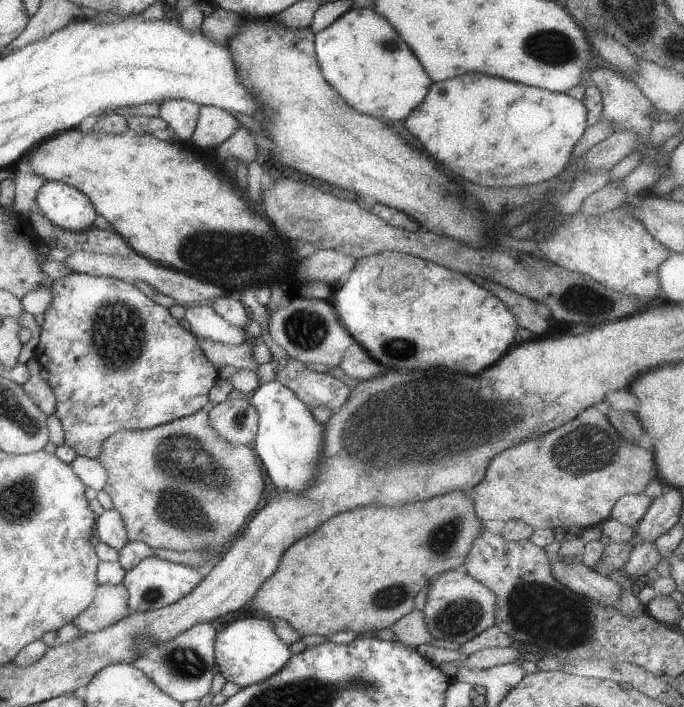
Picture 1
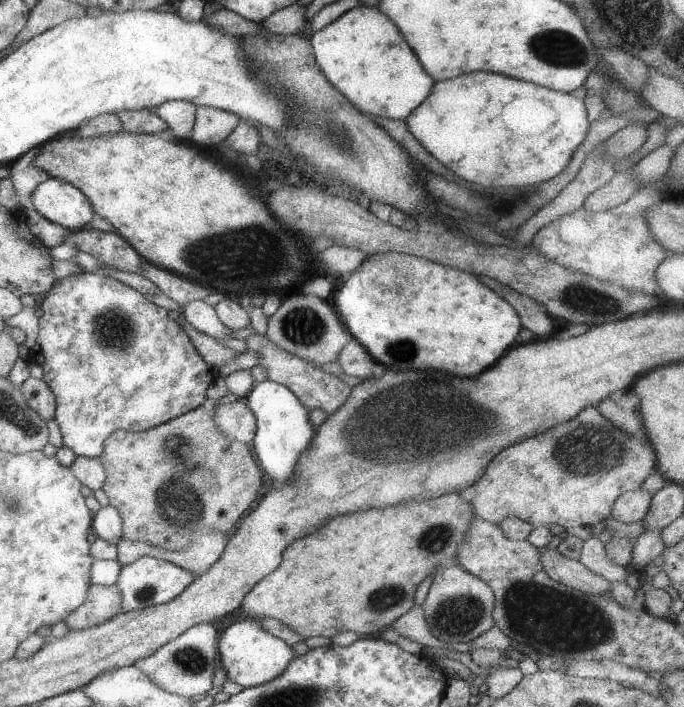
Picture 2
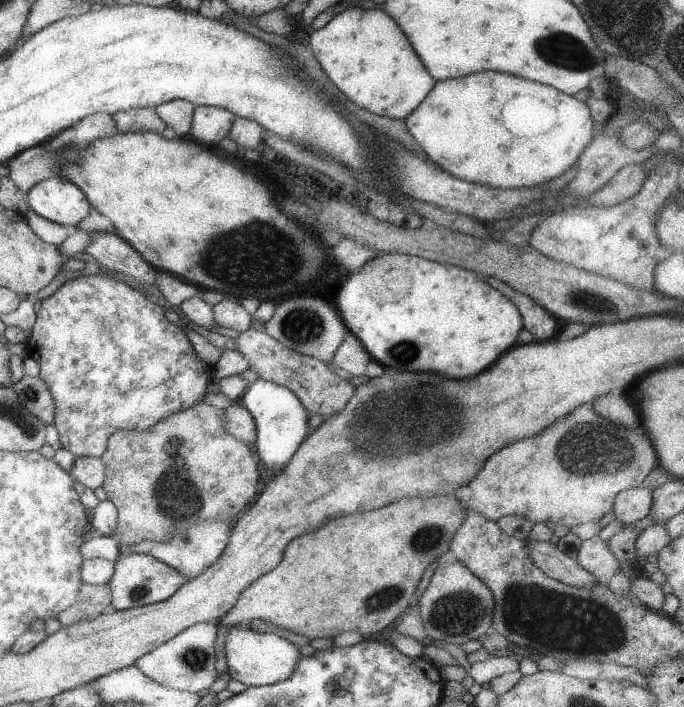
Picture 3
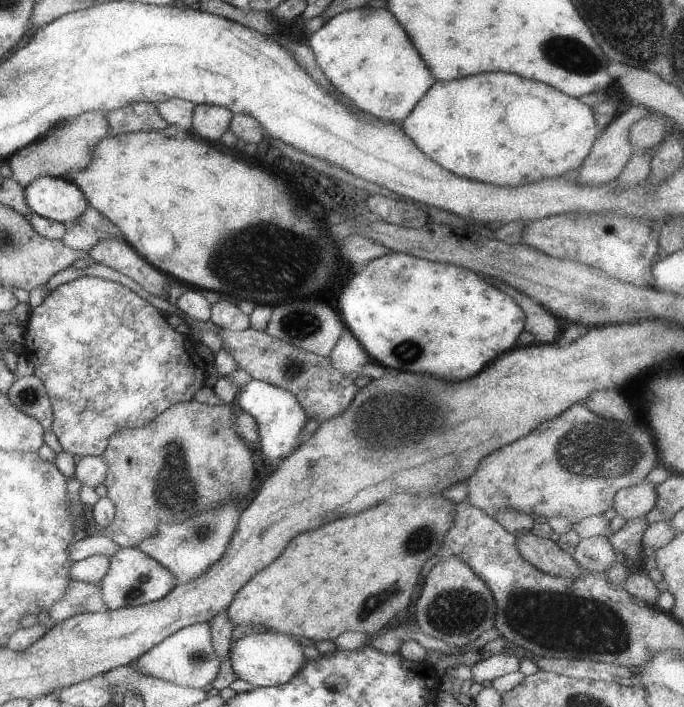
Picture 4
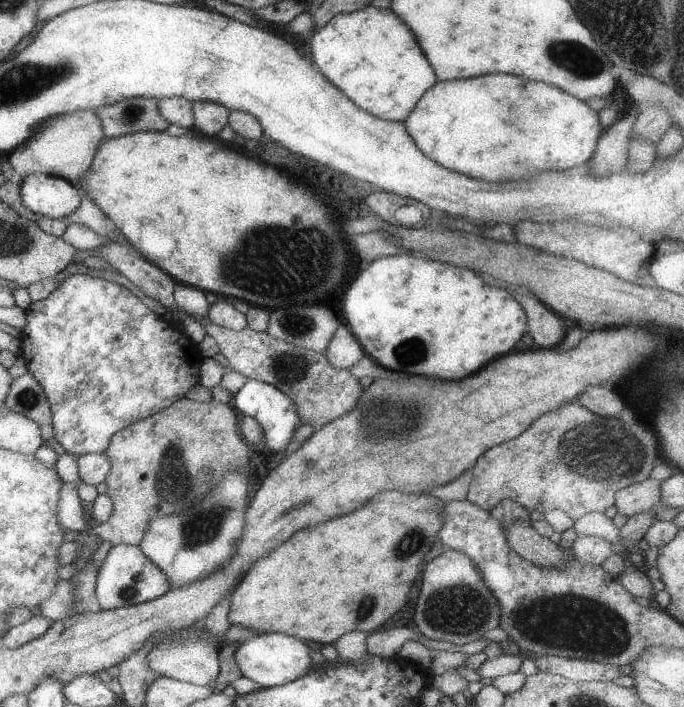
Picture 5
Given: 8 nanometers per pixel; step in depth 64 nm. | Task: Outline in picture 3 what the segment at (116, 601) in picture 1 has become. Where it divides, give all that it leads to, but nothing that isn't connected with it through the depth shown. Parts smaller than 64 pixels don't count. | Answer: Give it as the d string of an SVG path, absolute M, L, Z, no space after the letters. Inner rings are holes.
M84 583L79 590L79 598L56 617L63 626L80 621L89 621L102 613L114 612L111 588L108 585Z

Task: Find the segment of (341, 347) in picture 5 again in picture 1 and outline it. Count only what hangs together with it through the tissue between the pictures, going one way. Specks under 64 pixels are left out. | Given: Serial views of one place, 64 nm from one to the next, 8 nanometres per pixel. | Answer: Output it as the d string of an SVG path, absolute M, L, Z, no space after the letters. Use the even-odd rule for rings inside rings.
M354 341L347 352L344 353L342 362L339 366L346 376L356 378L359 382L388 372L384 370L383 365L375 361L369 355L369 351L360 346L356 341Z

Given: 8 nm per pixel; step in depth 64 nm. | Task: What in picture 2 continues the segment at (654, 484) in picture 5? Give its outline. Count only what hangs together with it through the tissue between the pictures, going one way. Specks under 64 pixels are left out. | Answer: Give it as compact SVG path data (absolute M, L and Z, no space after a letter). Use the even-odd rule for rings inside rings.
M642 488L622 493L614 501L611 517L623 523L635 523L643 520L650 508L652 497L653 495Z

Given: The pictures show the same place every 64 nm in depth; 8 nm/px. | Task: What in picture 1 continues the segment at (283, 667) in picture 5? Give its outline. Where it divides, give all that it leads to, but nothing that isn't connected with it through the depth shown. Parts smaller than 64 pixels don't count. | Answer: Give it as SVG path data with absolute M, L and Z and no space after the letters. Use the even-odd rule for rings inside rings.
M246 616L216 633L215 657L218 672L224 675L227 682L245 687L262 682L265 678L278 672L292 656L290 647L276 635L274 624L266 618Z

